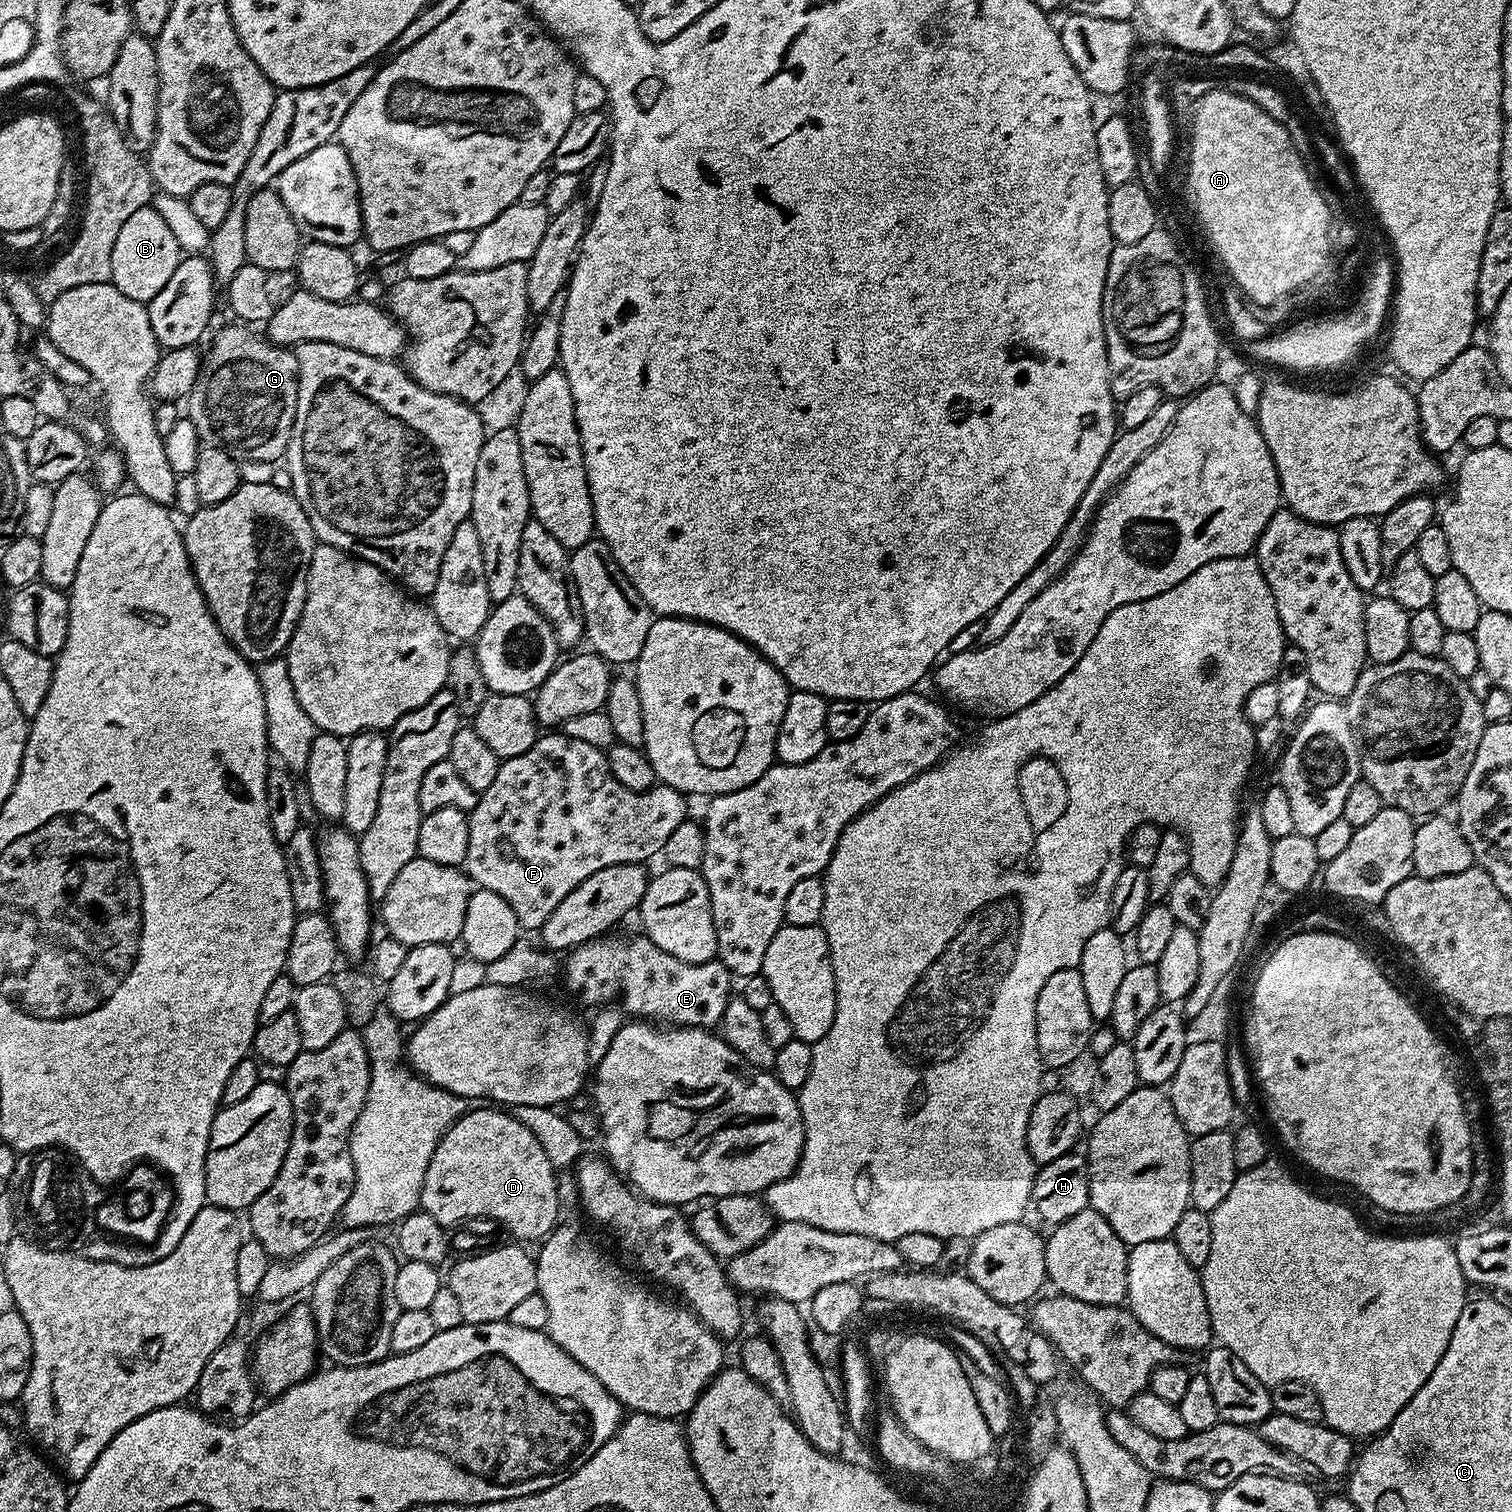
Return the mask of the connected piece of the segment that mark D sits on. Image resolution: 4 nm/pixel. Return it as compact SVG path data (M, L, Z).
M492 1106L473 1108L476 1108L473 1112L472 1109L465 1111L459 1120L453 1122L438 1142L430 1158L430 1166L424 1175L424 1185L420 1191L420 1208L429 1212L439 1224L445 1226L459 1226L466 1220L489 1216L507 1235L508 1232L512 1235L509 1237L517 1241L543 1241L544 1237L556 1227L558 1223L556 1215L562 1207L556 1189L557 1169L552 1168L534 1134L507 1111L497 1110Z

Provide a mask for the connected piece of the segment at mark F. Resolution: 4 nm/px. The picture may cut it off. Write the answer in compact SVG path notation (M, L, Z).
M556 730L549 732L552 732L549 736L541 735L537 738L534 746L530 746L530 750L526 750L526 754L518 754L509 760L501 760L498 774L494 774L494 782L490 782L490 786L486 786L486 790L479 793L475 806L468 813L470 842L466 846L463 871L469 881L473 885L476 884L477 889L498 894L498 898L506 898L506 902L510 902L510 910L514 910L514 918L518 918L521 929L524 930L541 928L546 922L546 918L550 918L550 914L554 914L554 906L558 906L558 902L562 902L562 898L566 898L566 894L570 894L570 890L574 890L574 886L586 882L586 878L590 878L590 874L598 874L598 870L606 870L606 866L618 866L619 864L640 866L636 864L650 859L651 856L659 857L666 846L666 838L670 838L670 834L689 815L687 804L689 801L686 799L685 793L662 783L657 783L641 793L628 790L611 774L606 755L601 749L590 746L590 742L570 738Z

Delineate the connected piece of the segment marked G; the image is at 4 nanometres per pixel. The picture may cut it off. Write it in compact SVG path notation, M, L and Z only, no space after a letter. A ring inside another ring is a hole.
M240 322L222 329L203 353L200 373L186 397L186 418L194 422L201 445L226 450L237 462L279 461L287 453L296 417L300 381L296 353L260 336Z

